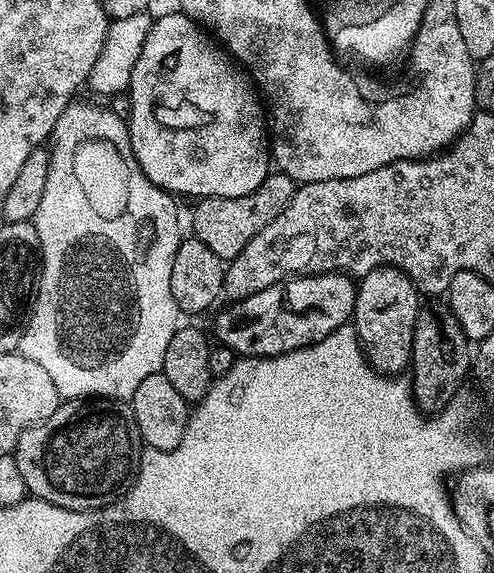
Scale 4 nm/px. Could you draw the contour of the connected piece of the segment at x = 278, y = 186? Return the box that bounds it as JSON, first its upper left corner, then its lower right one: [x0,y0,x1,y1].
[193,172,296,260]

